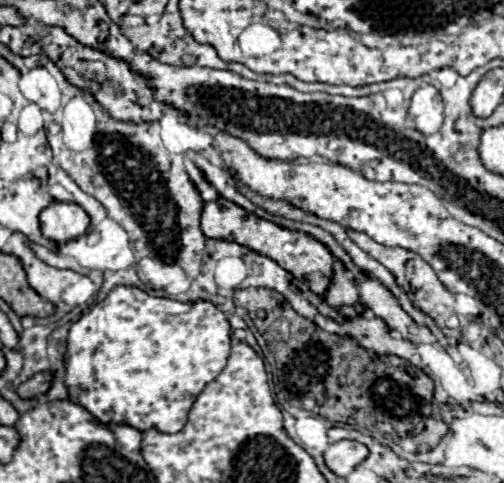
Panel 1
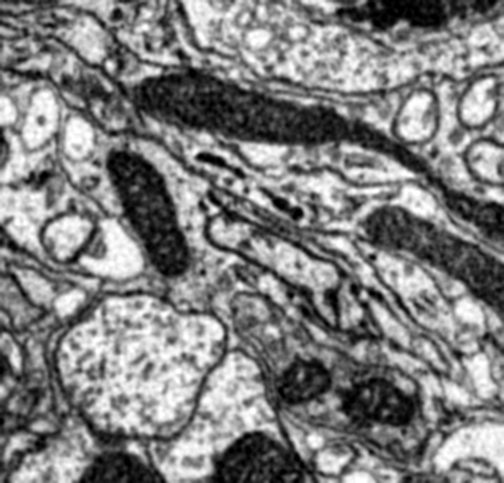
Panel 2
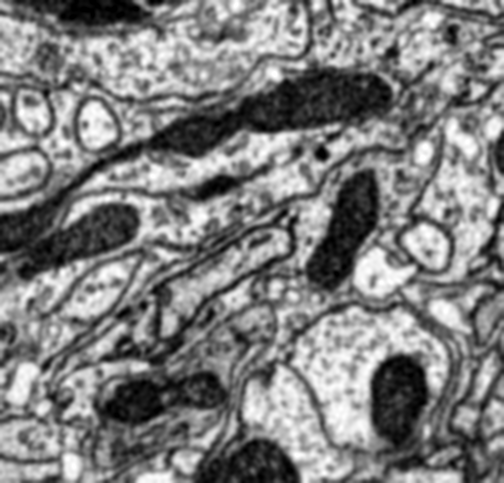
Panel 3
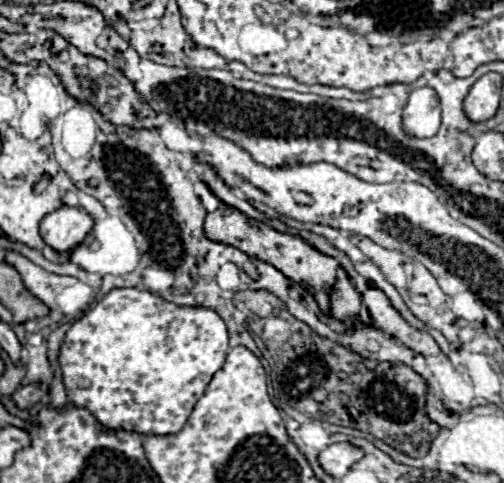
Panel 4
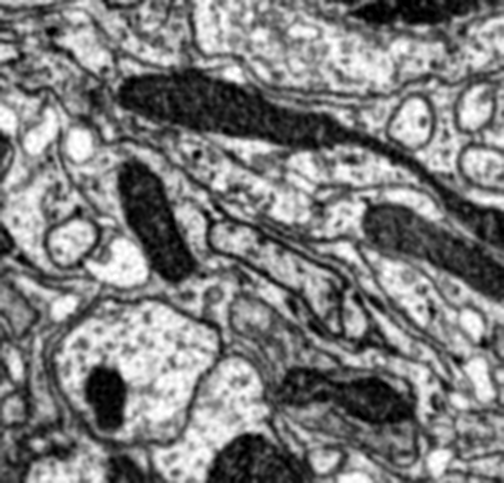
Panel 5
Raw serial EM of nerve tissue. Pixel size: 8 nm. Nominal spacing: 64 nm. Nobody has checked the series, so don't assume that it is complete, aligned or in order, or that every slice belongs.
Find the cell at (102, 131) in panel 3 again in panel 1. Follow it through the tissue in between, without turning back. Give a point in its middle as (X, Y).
(426, 110)

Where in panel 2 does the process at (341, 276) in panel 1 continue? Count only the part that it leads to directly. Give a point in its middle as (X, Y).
(351, 313)

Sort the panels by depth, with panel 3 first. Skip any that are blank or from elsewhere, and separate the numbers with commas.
3, 5, 2, 4, 1

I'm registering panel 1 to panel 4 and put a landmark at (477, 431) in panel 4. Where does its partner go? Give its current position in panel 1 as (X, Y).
(477, 431)

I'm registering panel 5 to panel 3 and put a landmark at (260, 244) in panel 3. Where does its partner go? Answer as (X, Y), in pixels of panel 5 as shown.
(243, 244)

